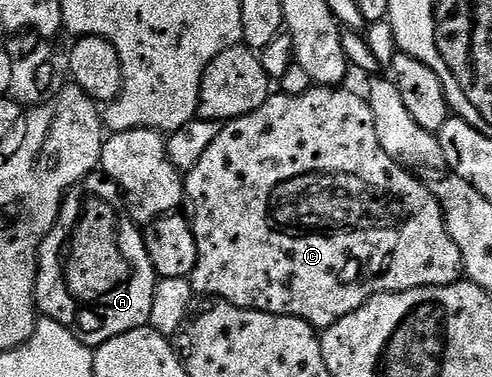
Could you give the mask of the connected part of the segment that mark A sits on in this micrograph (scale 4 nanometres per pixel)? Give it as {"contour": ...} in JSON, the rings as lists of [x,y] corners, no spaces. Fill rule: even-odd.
{"contour":[[[93,174],[79,180],[73,188],[69,188],[65,192],[64,201],[60,203],[60,213],[56,219],[56,225],[48,231],[48,237],[44,239],[40,247],[40,259],[36,270],[36,306],[41,317],[66,326],[84,344],[99,346],[105,344],[110,338],[118,338],[122,334],[132,332],[135,328],[142,328],[148,324],[150,306],[154,306],[154,290],[157,279],[154,266],[150,262],[150,254],[144,249],[144,234],[141,225],[128,215],[118,185],[103,174]]]}

